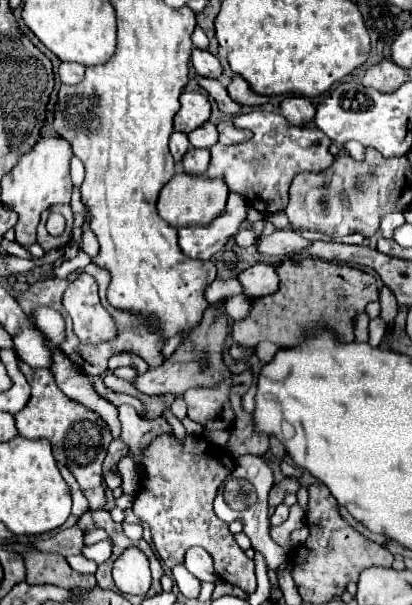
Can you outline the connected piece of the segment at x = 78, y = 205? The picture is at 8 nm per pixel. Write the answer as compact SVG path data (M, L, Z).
M74 188L74 194L72 194L72 202L70 202L70 206L72 206L72 212L74 212L74 214L82 214L82 216L84 216L86 224L90 222L90 214L88 214L86 206L84 206L82 200L80 200L80 190L78 190L78 188Z

